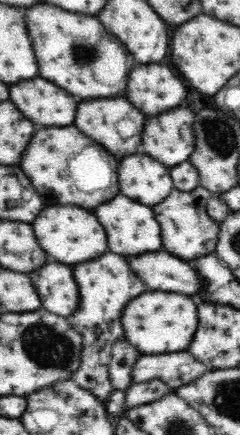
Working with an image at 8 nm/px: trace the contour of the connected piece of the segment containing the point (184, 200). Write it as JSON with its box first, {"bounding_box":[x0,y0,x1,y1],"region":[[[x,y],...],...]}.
{"bounding_box":[153,186,220,260],"region":[[[201,186],[191,192],[173,190],[171,196],[167,196],[161,204],[157,204],[153,208],[159,218],[161,230],[163,230],[163,244],[167,248],[167,252],[171,252],[173,256],[179,256],[183,260],[195,260],[195,258],[203,258],[207,254],[216,252],[220,222],[207,214],[205,204],[209,196],[211,196],[209,190],[205,187],[201,188]]]}

